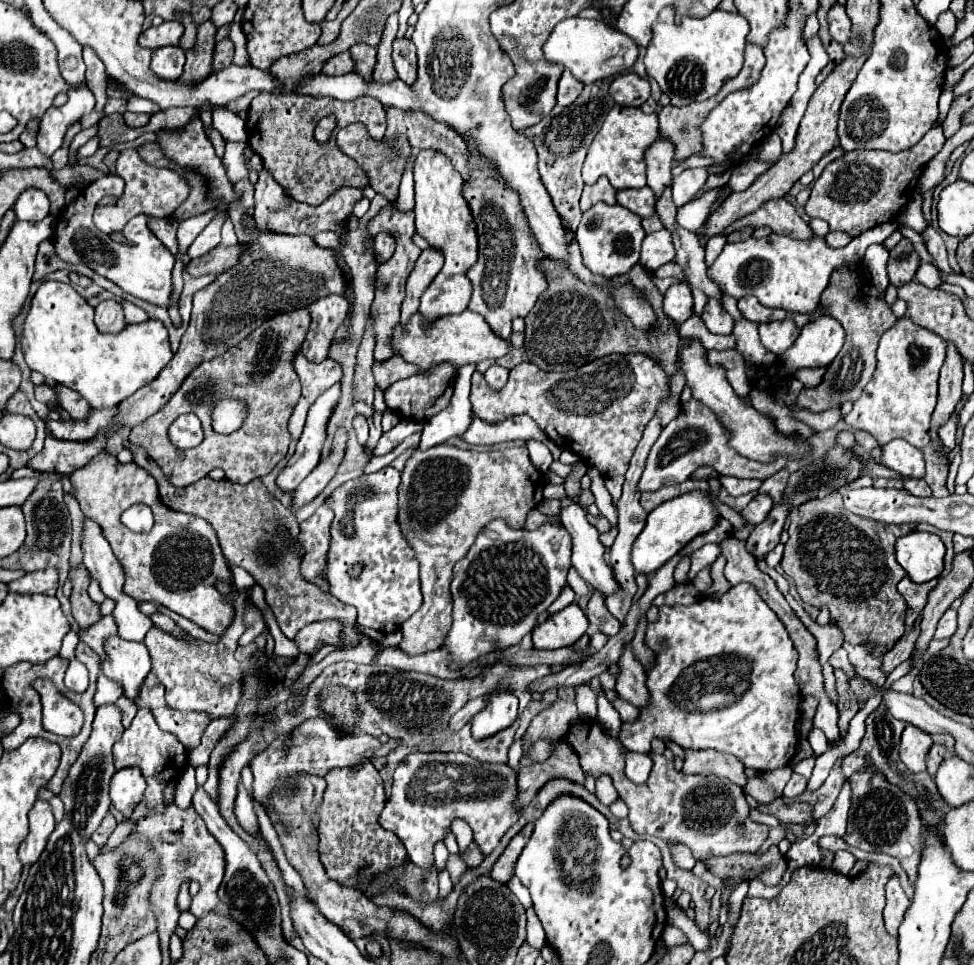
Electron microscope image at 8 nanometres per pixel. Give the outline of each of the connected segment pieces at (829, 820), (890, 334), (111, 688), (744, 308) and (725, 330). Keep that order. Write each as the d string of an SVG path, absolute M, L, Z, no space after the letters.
M845 783L845 787L841 789L833 809L821 817L817 821L817 831L821 835L845 835L845 825L847 825L847 811L849 811L849 803L851 803L851 789L849 783Z
M909 317L899 319L883 333L877 347L877 369L859 401L853 405L845 423L853 429L871 433L883 447L891 439L905 439L923 449L929 443L929 419L937 403L937 379L945 361L947 343L933 331L913 325Z
M103 673L99 675L99 685L97 685L97 691L93 695L93 703L95 707L101 707L101 705L109 705L109 703L115 703L119 697L121 697L121 687L117 687L117 683L111 683L111 679L107 679Z
M745 297L739 301L739 311L743 313L745 319L755 321L755 323L769 323L769 321L781 321L785 319L785 311L783 309L771 309L771 307L763 307L757 299L753 297Z
M715 299L707 301L707 305L705 305L703 313L701 313L701 319L707 325L707 329L711 333L717 333L717 335L731 335L733 325L735 325L731 315Z

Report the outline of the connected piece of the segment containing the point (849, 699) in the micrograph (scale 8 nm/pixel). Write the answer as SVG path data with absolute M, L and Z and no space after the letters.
M835 669L835 677L837 677L835 689L837 689L837 695L839 695L839 701L837 701L837 709L839 709L839 733L845 735L847 729L849 729L849 721L859 711L859 703L857 703L857 699L853 699L853 695L849 695L849 687L847 687L849 677L841 669Z

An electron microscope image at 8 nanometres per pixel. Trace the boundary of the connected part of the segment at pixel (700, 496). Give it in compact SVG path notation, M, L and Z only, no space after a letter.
M701 491L685 493L681 497L675 497L671 501L661 503L657 509L653 509L647 515L647 523L645 523L643 531L633 541L631 563L635 567L635 573L641 573L641 575L655 573L661 565L665 565L691 539L695 539L697 535L701 535L709 527L713 527L713 523L717 521L717 515L719 513L713 507L713 503L709 501L709 495L707 493L701 493Z

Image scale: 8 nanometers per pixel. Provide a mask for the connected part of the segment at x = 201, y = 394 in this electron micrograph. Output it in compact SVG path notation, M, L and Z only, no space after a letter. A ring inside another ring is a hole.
M307 309L275 315L267 323L261 323L247 339L243 339L237 347L231 347L221 359L215 357L201 363L183 381L179 391L161 411L131 429L131 443L143 447L149 457L155 459L157 465L163 469L165 477L177 487L199 481L215 467L221 467L227 479L233 483L249 483L271 473L271 469L287 455L287 447L291 441L287 421L301 395L299 379L293 369L293 359L297 355L297 349L305 341L309 325L311 317ZM221 399L239 399L247 407L247 417L243 425L231 435L219 435L213 429L211 411ZM189 411L201 419L205 439L201 445L181 451L171 445L167 437L167 425L173 423L173 419L177 419L181 413Z

